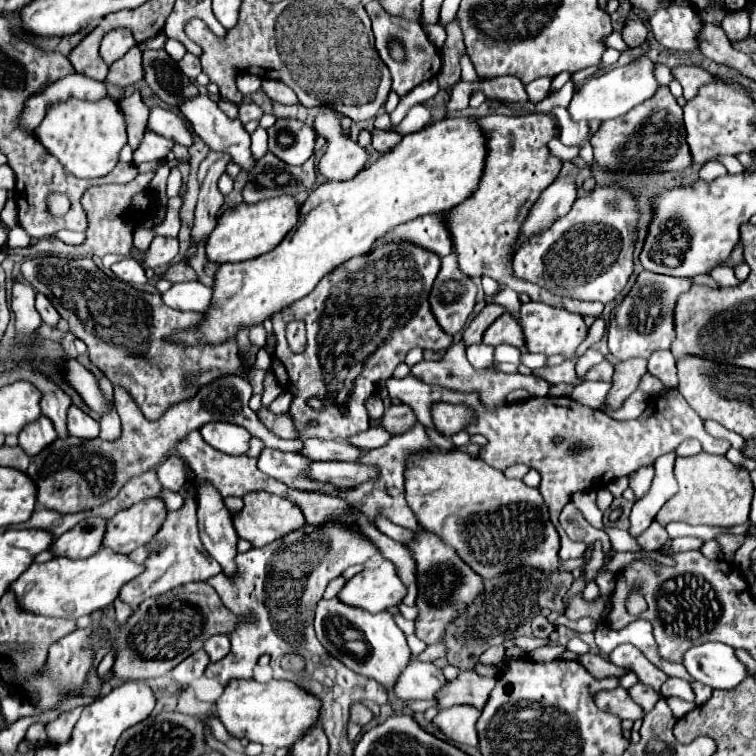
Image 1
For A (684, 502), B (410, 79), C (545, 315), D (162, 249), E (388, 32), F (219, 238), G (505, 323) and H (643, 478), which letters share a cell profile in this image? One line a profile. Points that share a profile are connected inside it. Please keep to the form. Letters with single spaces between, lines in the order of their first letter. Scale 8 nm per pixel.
A
B E
C
D
F
G
H

